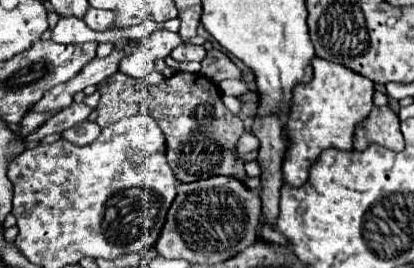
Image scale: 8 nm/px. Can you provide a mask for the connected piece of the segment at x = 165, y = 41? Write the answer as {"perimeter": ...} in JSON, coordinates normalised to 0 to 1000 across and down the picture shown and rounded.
{"perimeter":[[[372,116],[314,213],[295,220],[290,272],[324,287],[324,295],[357,295],[362,272],[377,265],[377,228],[401,220],[420,175],[440,160],[430,123],[411,116]]]}

